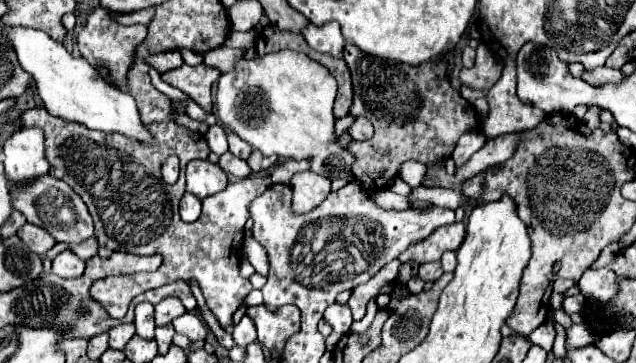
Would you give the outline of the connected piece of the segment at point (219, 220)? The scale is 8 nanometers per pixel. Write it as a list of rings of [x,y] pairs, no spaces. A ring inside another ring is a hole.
[[[34,108],[34,110],[24,112],[20,124],[42,128],[42,132],[46,136],[46,158],[50,160],[50,176],[54,176],[58,180],[66,180],[74,188],[74,192],[80,194],[80,198],[84,200],[84,204],[88,206],[88,210],[92,214],[92,220],[94,220],[94,226],[96,226],[96,240],[98,240],[100,246],[106,246],[106,248],[116,250],[116,252],[162,254],[162,258],[164,258],[158,271],[152,272],[152,282],[146,280],[150,276],[146,276],[146,274],[143,276],[143,272],[140,272],[107,277],[92,284],[90,287],[92,296],[108,310],[108,314],[112,318],[123,318],[128,311],[132,298],[136,298],[147,290],[160,288],[160,286],[170,284],[174,280],[196,278],[198,286],[204,294],[204,300],[206,300],[208,308],[214,312],[214,316],[218,318],[220,326],[232,324],[232,314],[242,304],[242,298],[252,290],[250,280],[242,278],[240,272],[238,272],[238,262],[240,262],[240,254],[242,254],[244,224],[248,220],[248,206],[256,196],[260,196],[268,188],[268,184],[272,184],[270,176],[248,176],[244,180],[229,183],[224,192],[218,192],[216,196],[203,199],[200,218],[192,224],[186,224],[186,222],[180,220],[180,214],[178,214],[178,202],[180,202],[182,192],[184,192],[184,168],[190,160],[196,160],[196,158],[206,160],[208,158],[210,148],[208,148],[202,134],[194,134],[188,128],[172,124],[172,122],[164,122],[164,124],[148,124],[148,130],[152,130],[152,142],[136,142],[134,138],[124,138],[122,134],[104,134],[104,132],[88,130],[86,126],[80,126],[76,122],[68,122],[68,120],[50,116],[44,108]],[[86,140],[94,142],[96,146],[106,146],[106,148],[118,150],[120,154],[126,154],[126,156],[106,156],[106,152],[84,152],[86,148],[80,148],[80,142],[86,144]],[[172,152],[180,158],[180,178],[174,186],[168,186],[168,184],[162,182],[160,166]],[[234,236],[236,236],[236,256],[232,256]]]

